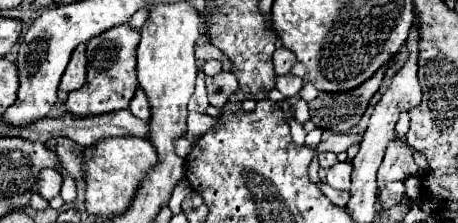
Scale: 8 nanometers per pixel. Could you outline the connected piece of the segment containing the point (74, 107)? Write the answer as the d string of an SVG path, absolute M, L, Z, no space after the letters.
M118 25L104 31L102 37L94 37L92 41L86 43L86 57L88 57L86 83L74 93L68 93L68 99L64 101L64 107L72 117L92 117L96 113L128 109L130 99L138 89L138 81L136 81L138 41L140 41L140 31L128 25Z

